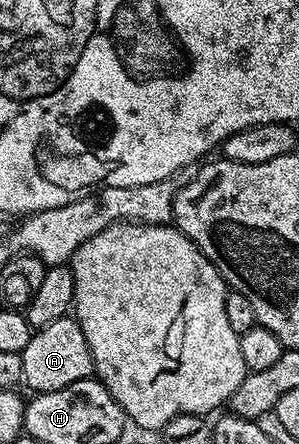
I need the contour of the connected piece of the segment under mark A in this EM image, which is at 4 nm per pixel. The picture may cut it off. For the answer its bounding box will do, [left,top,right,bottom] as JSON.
[20,314,95,394]

